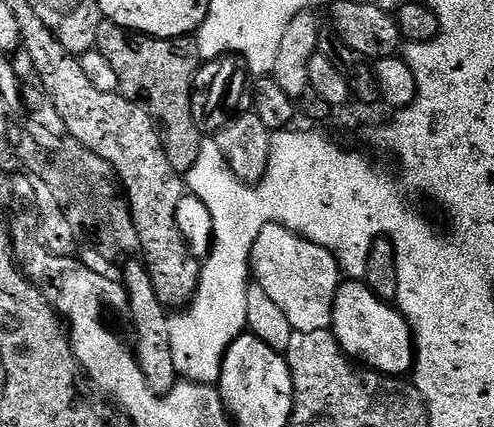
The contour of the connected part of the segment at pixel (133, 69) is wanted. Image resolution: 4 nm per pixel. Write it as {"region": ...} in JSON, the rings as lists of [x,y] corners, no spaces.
{"region":[[[102,21],[98,25],[95,50],[110,61],[118,73],[119,94],[139,103],[156,120],[162,132],[164,152],[175,171],[186,173],[198,161],[202,136],[194,125],[192,82],[202,66],[195,38],[155,39],[138,31],[128,31],[116,23]]]}

